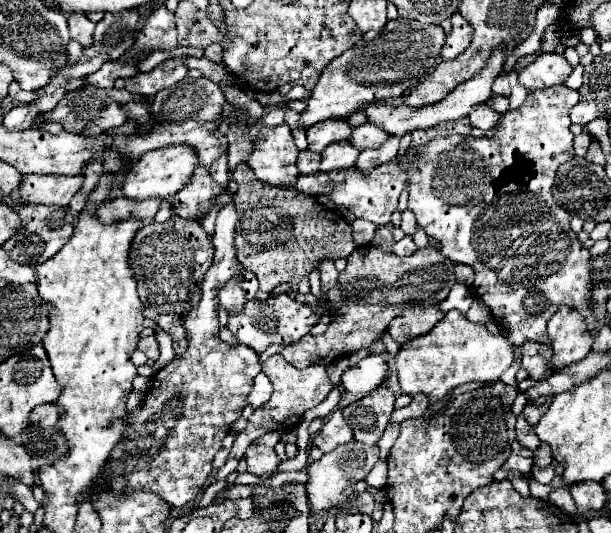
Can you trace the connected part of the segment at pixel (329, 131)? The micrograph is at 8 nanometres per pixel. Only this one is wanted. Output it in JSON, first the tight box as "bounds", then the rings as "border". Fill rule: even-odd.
{"bounds":[307,120,351,152],"border":[[[323,120],[307,128],[307,140],[311,152],[323,152],[323,148],[335,140],[347,140],[351,136],[351,126],[345,120]]]}

